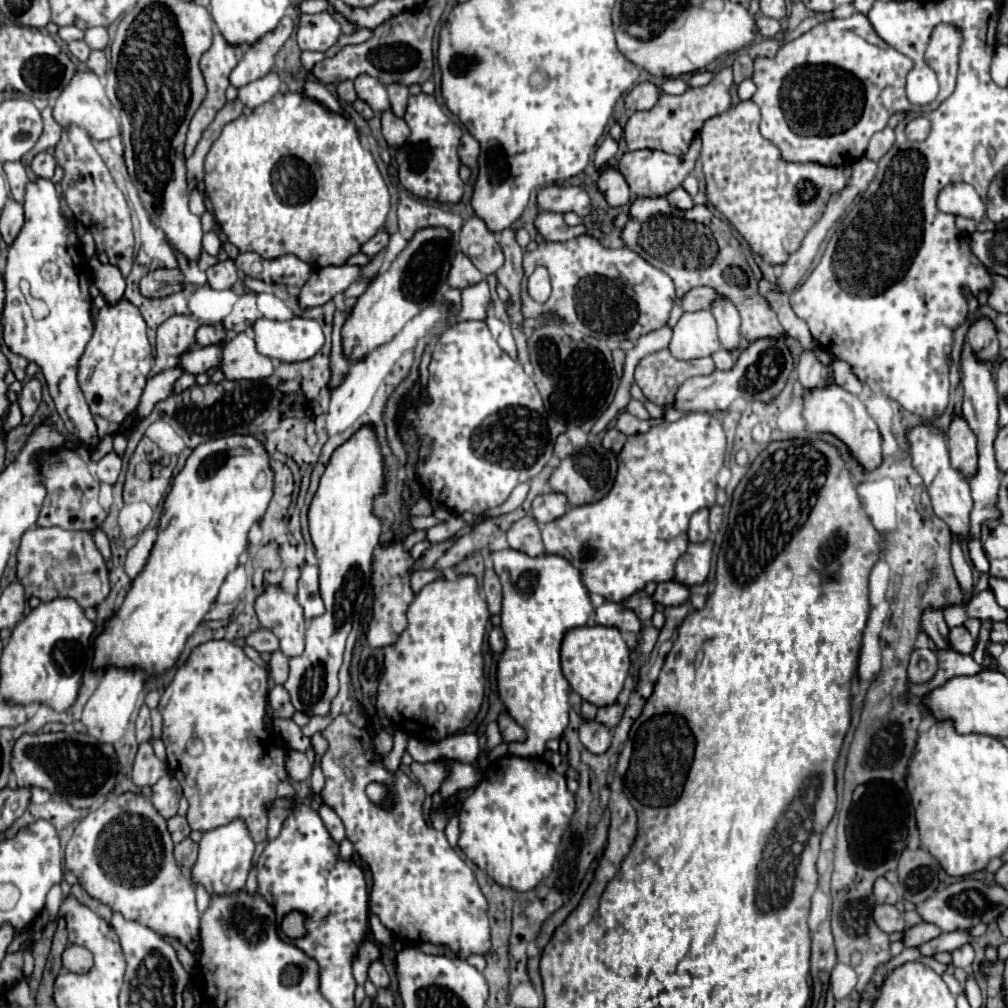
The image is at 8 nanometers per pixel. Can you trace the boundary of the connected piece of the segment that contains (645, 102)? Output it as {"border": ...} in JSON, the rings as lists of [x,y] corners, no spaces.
{"border":[[[643,82],[637,84],[627,96],[625,96],[625,108],[635,112],[635,110],[649,110],[653,108],[653,104],[657,102],[657,98],[661,96],[657,84],[653,82]]]}

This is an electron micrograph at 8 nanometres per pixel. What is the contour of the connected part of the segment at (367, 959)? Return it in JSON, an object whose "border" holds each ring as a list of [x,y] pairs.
{"border":[[[363,942],[359,952],[357,952],[357,958],[353,962],[353,978],[357,982],[357,988],[355,988],[355,1004],[361,1006],[363,1004],[363,998],[365,998],[365,980],[367,980],[367,970],[371,966],[371,962],[379,960],[381,958],[381,948],[375,944],[375,942]]]}

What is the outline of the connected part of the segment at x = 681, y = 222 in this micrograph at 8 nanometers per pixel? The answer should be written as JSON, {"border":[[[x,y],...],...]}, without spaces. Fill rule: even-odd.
{"border":[[[635,198],[629,206],[629,222],[625,224],[621,238],[625,242],[625,246],[629,250],[633,250],[635,254],[639,254],[643,260],[647,260],[651,266],[663,270],[665,274],[669,274],[675,282],[675,290],[677,290],[677,298],[683,298],[689,290],[691,284],[709,284],[713,288],[717,288],[723,296],[731,298],[731,302],[737,306],[739,314],[741,314],[741,334],[753,342],[759,338],[785,338],[787,332],[783,330],[783,326],[777,320],[777,314],[771,310],[771,306],[767,304],[767,300],[763,300],[763,296],[757,290],[757,282],[761,278],[761,270],[755,264],[749,248],[745,248],[731,232],[731,226],[725,220],[713,218],[711,212],[707,212],[705,206],[695,206],[693,210],[687,212],[679,212],[679,210],[665,210],[663,212],[663,204],[661,200],[665,198],[657,198],[651,200],[655,204],[649,204],[649,198]]]}

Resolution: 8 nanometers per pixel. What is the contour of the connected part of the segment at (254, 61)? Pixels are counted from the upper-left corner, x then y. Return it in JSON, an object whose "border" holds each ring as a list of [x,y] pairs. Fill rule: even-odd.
{"border":[[[285,16],[275,32],[263,36],[263,40],[249,46],[243,54],[243,60],[231,72],[231,78],[229,78],[231,84],[235,88],[241,88],[241,86],[247,86],[253,80],[263,78],[273,68],[275,54],[283,46],[283,42],[291,36],[293,28],[295,28],[293,16]]]}

